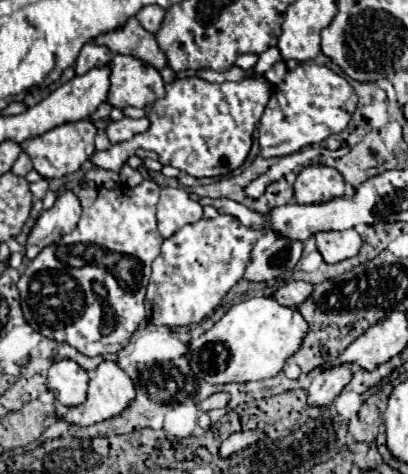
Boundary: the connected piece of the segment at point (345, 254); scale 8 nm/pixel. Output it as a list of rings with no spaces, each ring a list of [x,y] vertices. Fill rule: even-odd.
[[[355,230],[319,232],[315,240],[317,240],[317,250],[327,264],[337,264],[341,260],[353,258],[361,248],[361,236]]]

